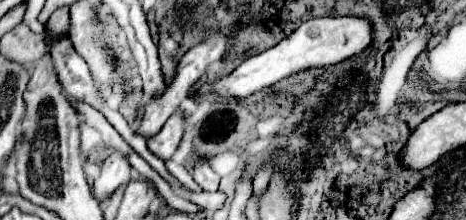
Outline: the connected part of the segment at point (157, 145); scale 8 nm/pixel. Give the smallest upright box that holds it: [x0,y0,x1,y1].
[148,111,184,161]

